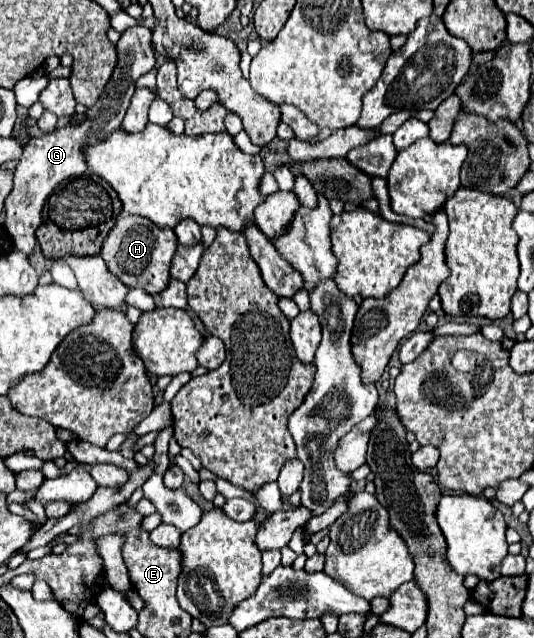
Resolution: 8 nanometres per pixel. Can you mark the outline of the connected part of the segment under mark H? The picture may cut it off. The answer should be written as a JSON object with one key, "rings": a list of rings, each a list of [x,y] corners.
{"rings":[[[123,216],[115,222],[109,236],[103,242],[101,258],[107,268],[129,288],[143,288],[149,294],[159,294],[169,282],[171,258],[177,250],[177,236],[171,228],[153,226],[147,218],[141,216]]]}

